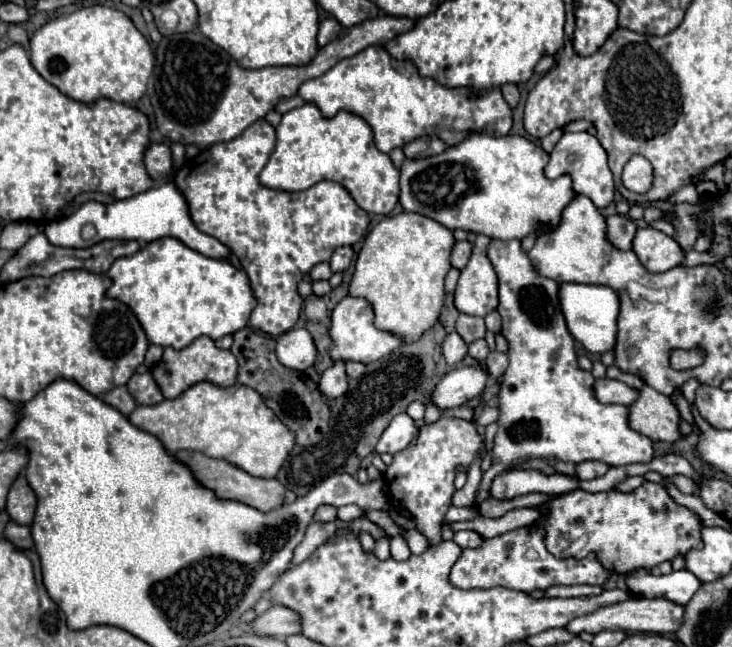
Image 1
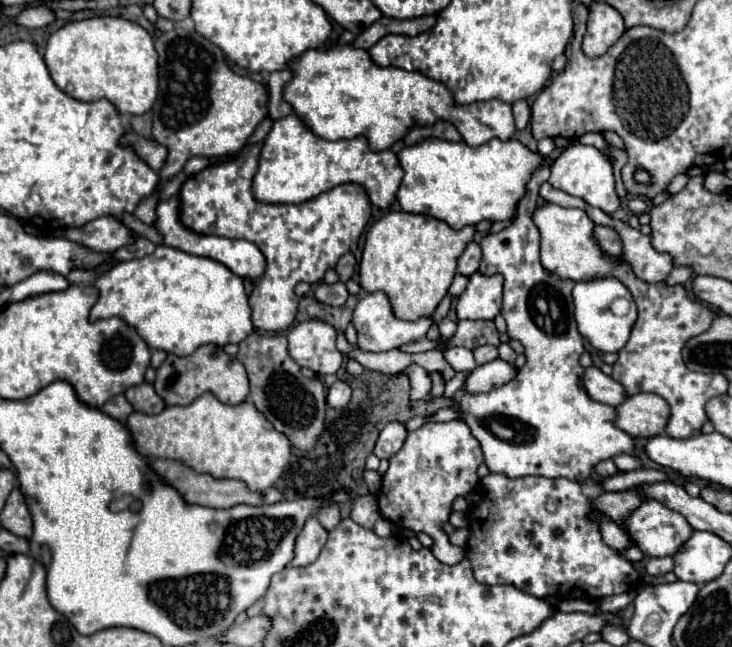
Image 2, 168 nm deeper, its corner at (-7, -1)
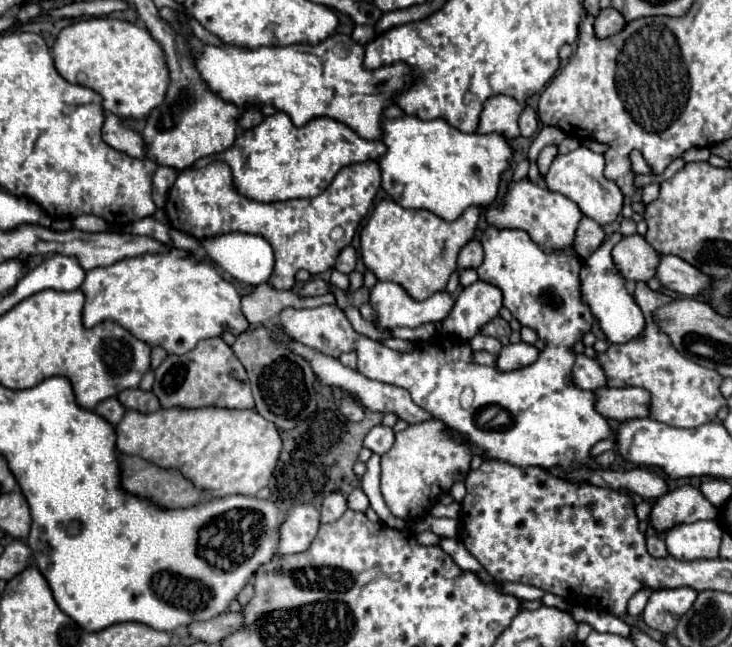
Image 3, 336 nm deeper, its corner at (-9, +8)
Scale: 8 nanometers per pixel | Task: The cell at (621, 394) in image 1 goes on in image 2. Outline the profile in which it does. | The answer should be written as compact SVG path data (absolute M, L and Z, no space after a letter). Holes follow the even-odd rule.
M597 367L585 369L585 373L583 373L583 387L587 389L587 395L593 401L599 401L599 403L605 403L605 405L617 407L619 403L623 403L627 399L625 391L623 391L623 385L613 381L613 377L605 375Z

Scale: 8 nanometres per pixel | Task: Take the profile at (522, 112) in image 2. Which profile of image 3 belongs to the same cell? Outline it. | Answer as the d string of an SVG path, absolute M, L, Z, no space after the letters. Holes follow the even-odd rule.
M531 106L523 108L523 114L519 116L519 128L521 128L523 136L533 136L537 132L537 128L539 128L537 112Z

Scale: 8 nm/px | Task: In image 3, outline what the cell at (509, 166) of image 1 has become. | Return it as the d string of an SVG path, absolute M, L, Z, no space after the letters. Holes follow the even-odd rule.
M403 116L397 120L383 120L383 144L387 146L385 156L379 160L383 190L403 208L425 208L445 220L457 220L469 206L485 208L495 202L499 184L505 170L511 168L513 148L505 136L493 134L465 134L449 126L445 120L417 120L415 116Z

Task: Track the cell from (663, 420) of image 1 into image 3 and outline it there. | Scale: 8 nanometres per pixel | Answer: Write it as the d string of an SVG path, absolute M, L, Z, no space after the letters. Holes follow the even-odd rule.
M601 388L597 394L597 412L609 420L627 422L635 418L647 418L651 408L651 394L645 388Z

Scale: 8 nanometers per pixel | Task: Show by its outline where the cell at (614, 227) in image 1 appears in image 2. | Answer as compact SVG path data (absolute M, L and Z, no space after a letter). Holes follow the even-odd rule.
M595 225L593 237L605 255L609 255L609 257L621 255L621 239L619 239L615 229L605 227L605 225Z

